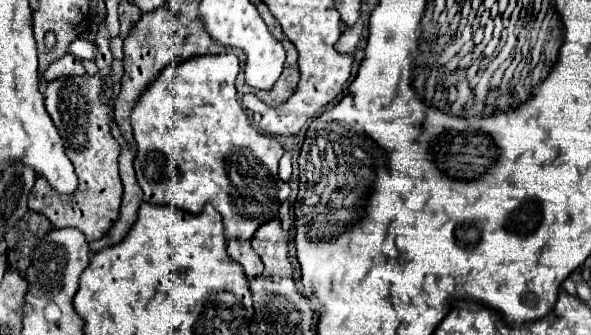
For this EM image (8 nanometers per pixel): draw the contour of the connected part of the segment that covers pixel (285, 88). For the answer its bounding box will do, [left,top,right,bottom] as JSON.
[263,31,299,105]

